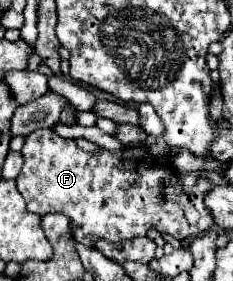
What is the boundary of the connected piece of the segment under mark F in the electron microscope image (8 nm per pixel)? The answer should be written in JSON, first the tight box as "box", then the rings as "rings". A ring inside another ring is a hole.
{"box":[17,128,213,248],"rings":[[[45,128],[45,130],[35,130],[25,138],[21,154],[25,158],[25,164],[21,174],[17,176],[17,188],[27,202],[27,210],[39,216],[49,212],[65,214],[67,218],[71,218],[75,240],[83,246],[95,248],[95,240],[99,238],[111,242],[123,242],[135,236],[145,236],[147,230],[151,228],[157,228],[161,234],[167,232],[177,240],[185,240],[185,238],[195,238],[197,234],[203,234],[213,226],[211,210],[203,202],[205,194],[213,188],[213,184],[205,176],[199,176],[193,190],[185,192],[181,188],[181,174],[175,172],[171,164],[169,166],[163,164],[165,158],[163,154],[153,156],[145,146],[121,148],[117,152],[101,150],[101,154],[91,156],[85,150],[81,150],[75,144],[75,140],[61,138],[51,128]]]}

